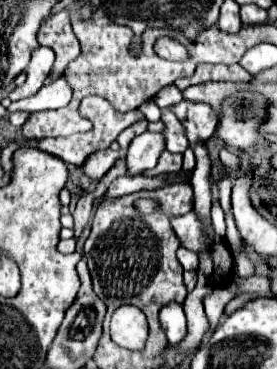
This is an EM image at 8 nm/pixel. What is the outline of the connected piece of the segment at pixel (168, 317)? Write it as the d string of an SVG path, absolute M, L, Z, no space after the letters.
M170 303L170 307L160 309L160 323L162 323L162 329L166 331L170 345L180 343L188 333L186 317L184 317L182 305L178 305L178 303Z

